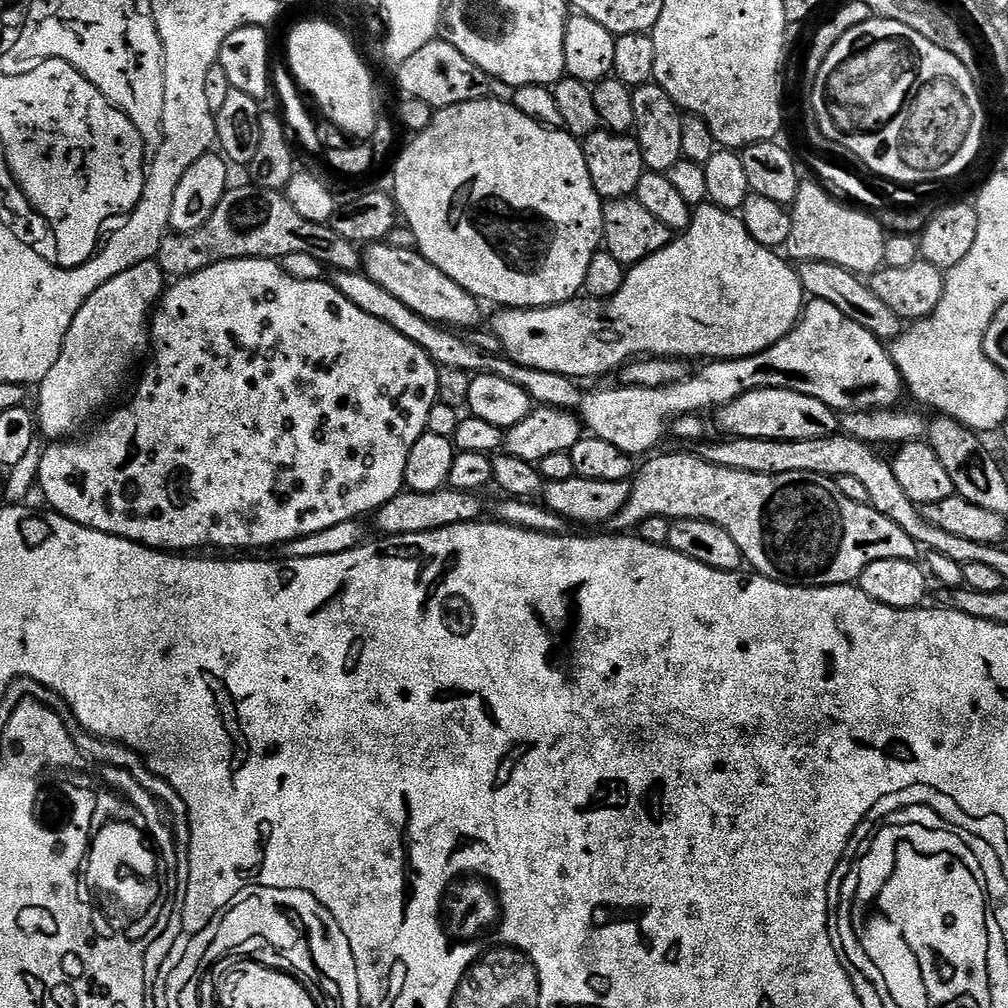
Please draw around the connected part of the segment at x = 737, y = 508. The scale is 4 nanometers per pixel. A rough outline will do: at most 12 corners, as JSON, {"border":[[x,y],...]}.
{"border":[[645,459],[611,527],[705,520],[757,576],[859,581],[909,559],[889,517],[802,473]]}

